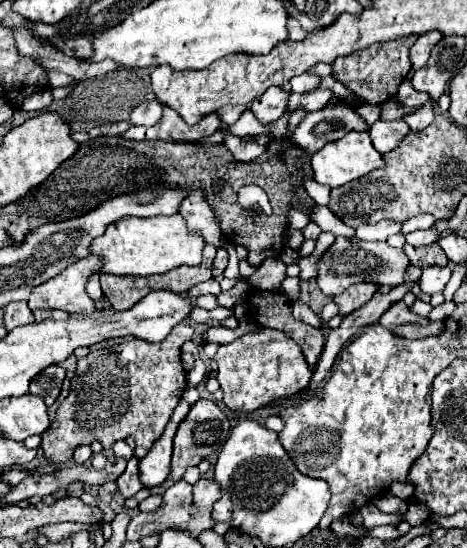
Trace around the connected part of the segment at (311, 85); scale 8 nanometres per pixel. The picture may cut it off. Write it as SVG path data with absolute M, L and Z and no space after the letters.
M303 73L299 77L293 77L289 81L289 89L293 93L307 93L307 91L315 91L321 83L321 77L319 75L313 75L313 73Z

